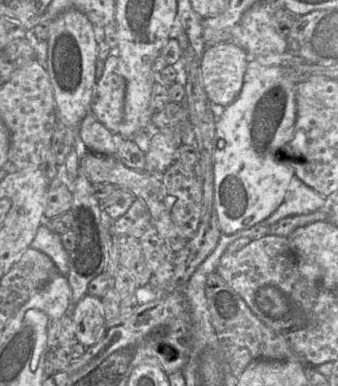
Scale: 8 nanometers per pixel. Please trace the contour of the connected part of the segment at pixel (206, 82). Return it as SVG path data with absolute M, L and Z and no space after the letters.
M233 42L206 47L200 70L203 88L212 103L227 107L237 99L249 58L247 52Z

